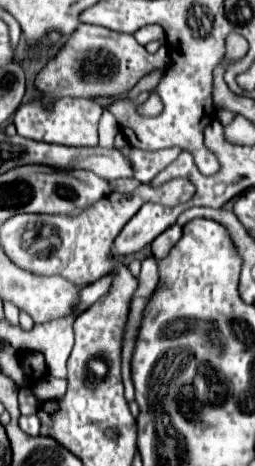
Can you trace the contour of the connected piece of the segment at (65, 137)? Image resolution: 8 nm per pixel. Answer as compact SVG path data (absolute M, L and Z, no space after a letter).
M40 98L26 102L16 112L16 130L20 136L38 142L52 142L64 146L96 146L98 144L98 118L102 114L102 106L96 100L88 98L58 98L52 102L52 108L46 108Z

